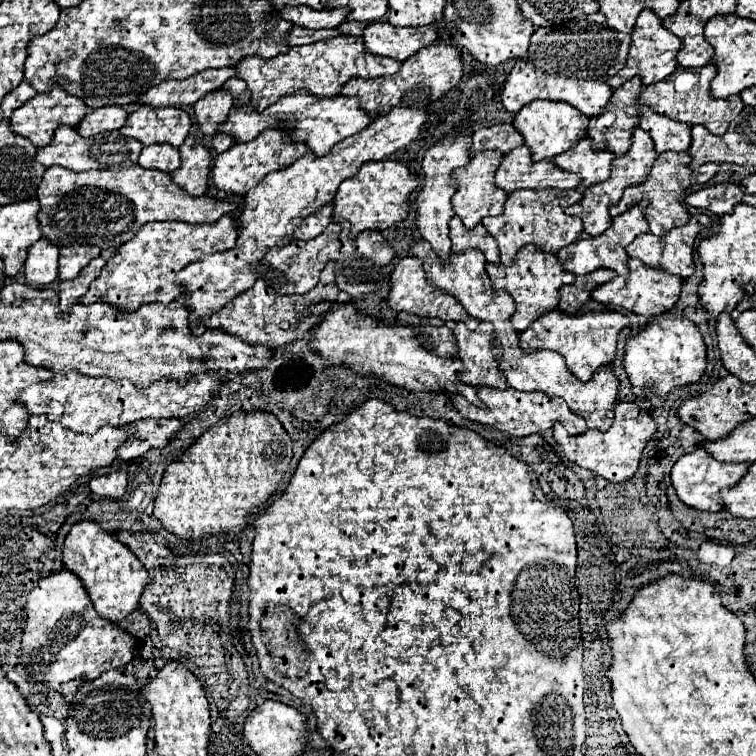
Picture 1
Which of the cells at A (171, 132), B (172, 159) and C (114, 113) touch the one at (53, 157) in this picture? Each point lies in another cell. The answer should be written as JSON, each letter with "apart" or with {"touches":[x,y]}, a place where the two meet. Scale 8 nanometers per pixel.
{"A":{"touches":[131,137]},"B":{"touches":[139,154]},"C":{"touches":[94,135]}}

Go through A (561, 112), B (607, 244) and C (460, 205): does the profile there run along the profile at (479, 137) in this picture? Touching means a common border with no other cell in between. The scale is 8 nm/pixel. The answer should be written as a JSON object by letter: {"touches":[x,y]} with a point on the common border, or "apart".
{"A":{"touches":[518,132]},"B":"apart","C":{"touches":[487,150]}}

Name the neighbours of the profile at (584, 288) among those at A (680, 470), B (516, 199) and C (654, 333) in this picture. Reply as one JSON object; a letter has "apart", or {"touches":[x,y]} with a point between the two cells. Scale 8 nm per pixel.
{"A":"apart","B":"apart","C":"apart"}

